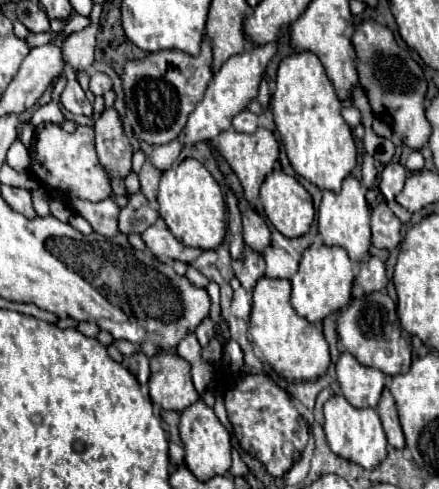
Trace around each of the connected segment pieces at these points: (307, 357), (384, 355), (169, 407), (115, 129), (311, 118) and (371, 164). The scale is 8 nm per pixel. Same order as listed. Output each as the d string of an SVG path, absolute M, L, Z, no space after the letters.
M262 277L254 287L254 303L250 315L250 337L262 359L286 381L302 383L320 379L328 365L330 353L322 329L308 323L290 305L290 281Z
M376 291L374 295L362 295L350 301L350 307L342 309L338 315L338 337L344 343L346 351L356 357L358 363L374 367L386 375L406 373L412 362L410 337L400 330L396 305L386 291Z
M158 353L150 357L150 399L166 411L184 411L198 401L190 379L190 363L178 355Z
M104 109L100 119L94 123L94 131L100 165L110 179L126 179L132 169L132 147L120 125L120 115L114 109Z
M306 51L282 59L276 77L276 89L270 101L276 129L286 147L286 155L298 175L314 183L322 191L338 193L342 181L356 167L356 145L352 129L340 115L342 103L338 101L330 79L324 73L320 59Z
M364 153L364 163L362 163L362 183L366 185L366 187L372 187L374 185L374 181L376 181L376 161L374 161L374 157L372 155L368 155L368 153Z

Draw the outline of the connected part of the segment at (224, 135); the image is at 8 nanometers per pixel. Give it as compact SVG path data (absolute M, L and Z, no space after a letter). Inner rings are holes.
M258 127L258 131L252 133L252 135L228 129L228 131L222 131L216 137L214 143L216 143L216 149L220 151L220 155L226 159L226 163L238 175L240 185L244 189L244 199L246 199L248 207L256 209L254 201L258 201L258 197L260 197L258 189L264 183L264 179L272 173L272 167L274 167L274 163L278 159L278 141L276 141L276 137L272 135L272 131L268 131L264 127Z

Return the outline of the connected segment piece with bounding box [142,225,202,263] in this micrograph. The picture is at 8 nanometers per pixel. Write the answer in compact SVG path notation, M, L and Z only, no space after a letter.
M150 225L142 233L142 241L146 243L146 249L156 255L158 259L178 259L184 263L192 263L202 251L194 247L184 247L166 227Z

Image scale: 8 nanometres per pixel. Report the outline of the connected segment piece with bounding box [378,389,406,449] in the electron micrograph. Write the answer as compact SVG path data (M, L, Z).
M384 389L382 399L378 403L378 415L380 415L380 421L382 421L384 433L388 437L388 443L392 447L396 447L396 449L404 449L406 439L404 439L404 433L402 433L402 427L400 427L400 421L398 421L396 403L394 403L394 399L392 399L388 389Z

